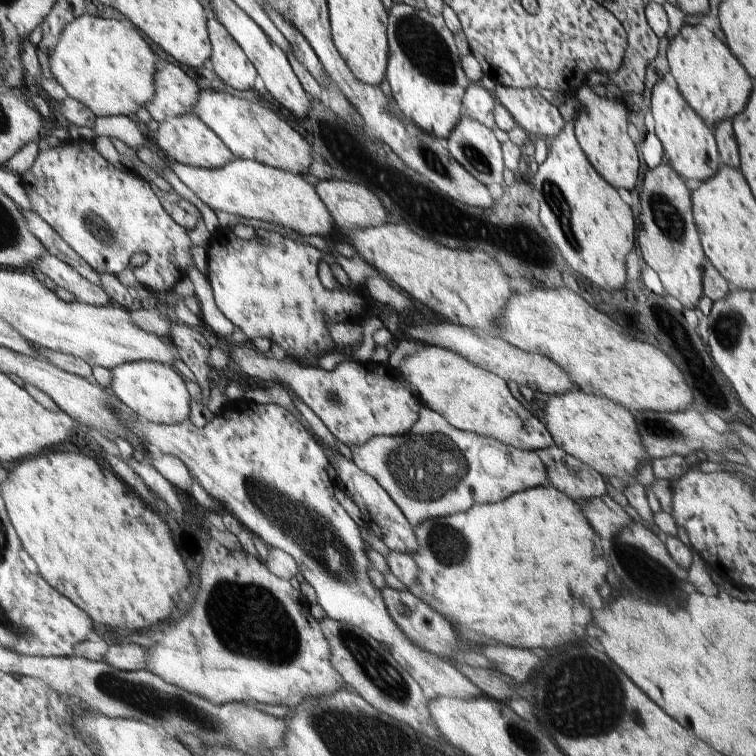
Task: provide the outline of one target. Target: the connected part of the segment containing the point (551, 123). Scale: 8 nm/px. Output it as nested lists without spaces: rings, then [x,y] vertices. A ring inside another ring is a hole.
[[[495,86],[495,100],[511,114],[513,122],[531,138],[557,136],[565,120],[559,110],[549,104],[537,90]]]

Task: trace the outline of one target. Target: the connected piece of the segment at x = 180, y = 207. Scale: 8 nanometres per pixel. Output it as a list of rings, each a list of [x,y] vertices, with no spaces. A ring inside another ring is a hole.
[[[135,164],[135,174],[139,174],[141,178],[145,178],[145,182],[151,186],[151,192],[157,196],[157,202],[161,204],[161,208],[165,210],[167,216],[173,218],[173,222],[183,228],[185,232],[191,232],[197,226],[197,216],[199,210],[195,210],[195,206],[191,206],[189,202],[181,200],[163,178],[159,178],[157,174],[153,174],[149,168],[145,168],[143,164]]]

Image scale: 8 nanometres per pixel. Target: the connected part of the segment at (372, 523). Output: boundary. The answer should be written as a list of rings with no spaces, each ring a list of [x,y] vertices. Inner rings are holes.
[[[293,414],[293,418],[295,418],[297,424],[313,438],[313,442],[321,448],[321,452],[323,452],[323,456],[327,458],[329,466],[333,466],[333,470],[335,470],[335,484],[337,484],[339,490],[341,490],[347,498],[351,498],[351,502],[359,508],[361,520],[365,522],[367,528],[373,530],[373,534],[385,544],[385,548],[387,548],[387,550],[397,550],[397,552],[403,552],[403,554],[415,550],[417,542],[415,542],[415,538],[413,538],[411,526],[407,524],[407,520],[405,520],[405,516],[399,512],[399,508],[391,502],[391,498],[385,494],[385,490],[383,490],[371,476],[363,474],[363,472],[361,472],[351,460],[347,460],[341,452],[337,452],[335,448],[331,448],[329,444],[325,444],[325,442],[313,432],[313,428],[311,428],[307,422],[303,422],[303,420],[301,420],[299,416],[295,416],[295,414]]]

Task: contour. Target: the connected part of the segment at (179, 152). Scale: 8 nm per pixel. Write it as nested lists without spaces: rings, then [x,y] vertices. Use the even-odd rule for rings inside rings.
[[[191,112],[179,114],[179,116],[169,116],[167,120],[159,122],[153,138],[155,138],[155,146],[159,148],[159,152],[163,152],[167,156],[167,160],[175,160],[175,162],[181,162],[181,164],[197,166],[197,168],[217,168],[217,166],[229,162],[231,158],[235,158],[229,152],[229,148],[225,148],[221,138],[217,138],[217,134],[211,132]]]

